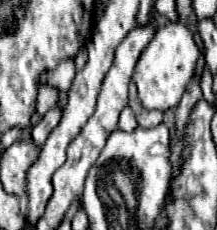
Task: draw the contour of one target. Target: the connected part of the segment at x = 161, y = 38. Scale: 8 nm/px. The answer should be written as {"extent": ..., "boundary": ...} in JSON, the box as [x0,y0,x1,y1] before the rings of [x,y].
{"extent":[133,21,199,111],"boundary":[[[169,21],[165,25],[159,25],[157,33],[153,35],[153,41],[149,41],[149,45],[143,49],[133,73],[133,81],[139,89],[143,107],[157,111],[167,111],[175,107],[181,101],[185,85],[195,71],[197,59],[199,59],[199,47],[193,39],[193,33],[183,23]]]}

